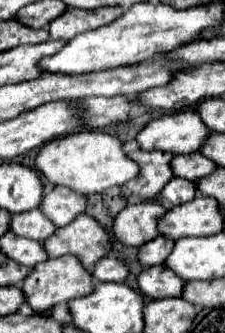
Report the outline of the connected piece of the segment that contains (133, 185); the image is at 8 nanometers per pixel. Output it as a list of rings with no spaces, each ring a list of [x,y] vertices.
[[[134,151],[130,157],[140,165],[140,175],[132,181],[128,181],[122,187],[122,195],[128,199],[140,197],[140,199],[156,199],[164,185],[174,177],[170,161],[174,155],[168,155],[166,151]]]

